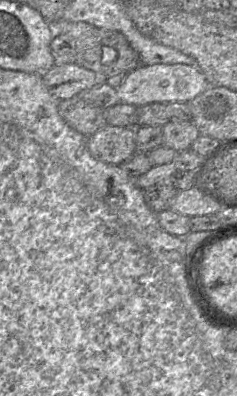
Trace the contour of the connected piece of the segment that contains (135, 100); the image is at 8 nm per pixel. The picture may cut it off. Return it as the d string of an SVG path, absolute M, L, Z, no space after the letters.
M157 64L130 72L116 91L120 103L139 107L153 103L189 103L209 86L205 75L196 65Z

